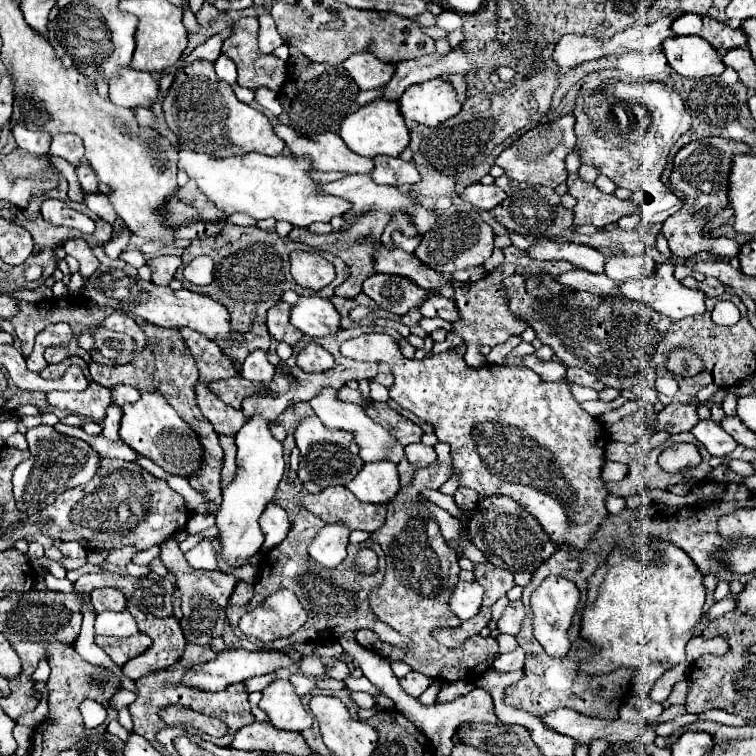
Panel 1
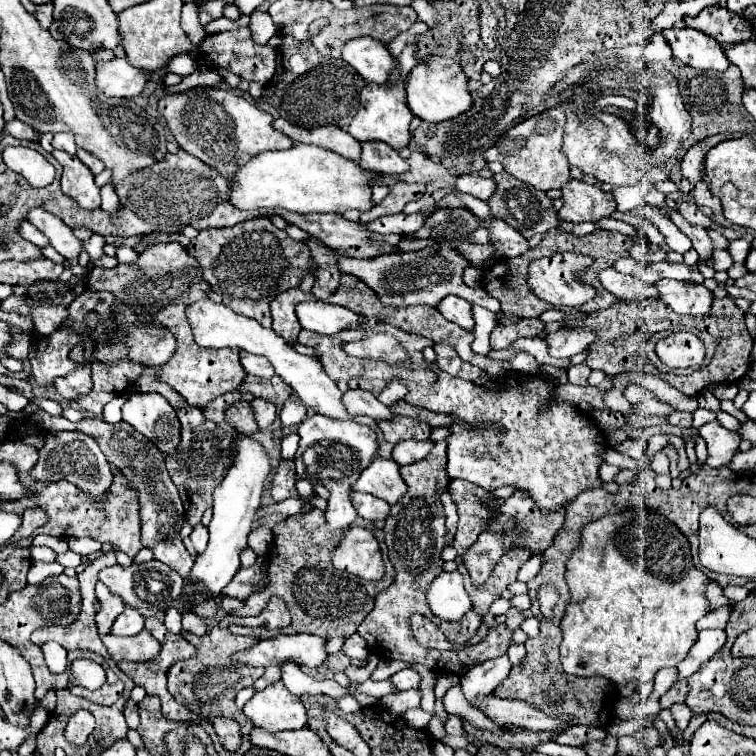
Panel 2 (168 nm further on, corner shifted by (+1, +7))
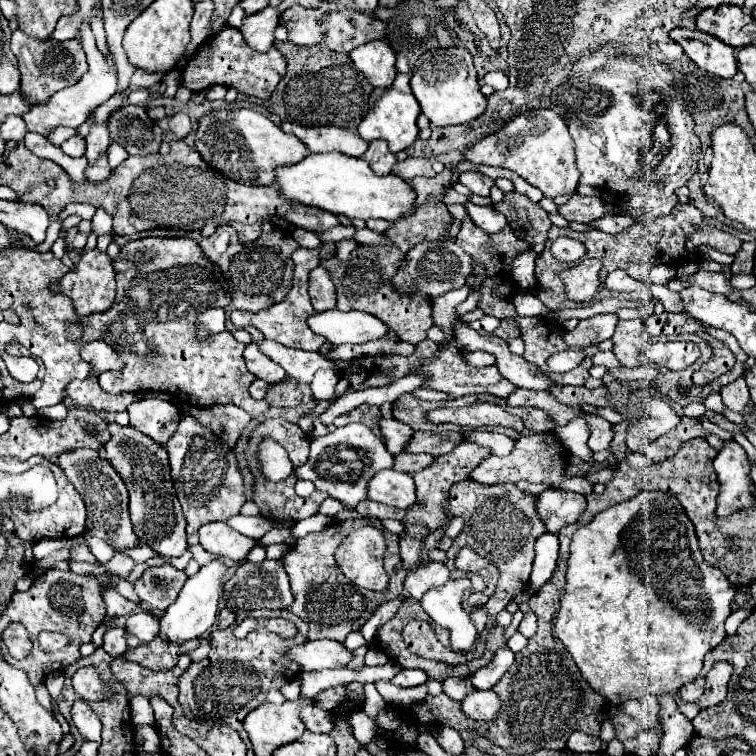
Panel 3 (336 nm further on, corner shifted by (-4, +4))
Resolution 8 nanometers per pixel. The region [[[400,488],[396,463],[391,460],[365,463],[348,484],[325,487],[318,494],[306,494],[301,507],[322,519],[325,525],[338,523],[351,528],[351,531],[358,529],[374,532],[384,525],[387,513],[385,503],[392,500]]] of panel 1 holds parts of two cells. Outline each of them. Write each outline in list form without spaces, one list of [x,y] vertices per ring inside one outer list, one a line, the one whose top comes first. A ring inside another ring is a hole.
[[[391,460],[365,463],[345,487],[357,500],[370,504],[385,504],[392,500],[401,488],[397,464]]]
[[[345,485],[325,487],[318,494],[308,493],[301,501],[306,508],[322,519],[325,525],[342,524],[351,531],[374,532],[385,522],[385,504],[370,504],[356,499]]]

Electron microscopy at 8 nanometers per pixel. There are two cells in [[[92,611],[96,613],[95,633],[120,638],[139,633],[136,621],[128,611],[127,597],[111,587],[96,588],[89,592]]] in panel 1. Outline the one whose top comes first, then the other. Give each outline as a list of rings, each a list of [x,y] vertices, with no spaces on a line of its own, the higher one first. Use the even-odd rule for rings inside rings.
[[[111,587],[96,588],[89,592],[89,597],[90,607],[96,615],[106,611],[123,612],[127,607],[125,594]]]
[[[106,611],[97,614],[94,623],[95,633],[103,636],[120,638],[130,637],[139,633],[136,621],[128,611]]]

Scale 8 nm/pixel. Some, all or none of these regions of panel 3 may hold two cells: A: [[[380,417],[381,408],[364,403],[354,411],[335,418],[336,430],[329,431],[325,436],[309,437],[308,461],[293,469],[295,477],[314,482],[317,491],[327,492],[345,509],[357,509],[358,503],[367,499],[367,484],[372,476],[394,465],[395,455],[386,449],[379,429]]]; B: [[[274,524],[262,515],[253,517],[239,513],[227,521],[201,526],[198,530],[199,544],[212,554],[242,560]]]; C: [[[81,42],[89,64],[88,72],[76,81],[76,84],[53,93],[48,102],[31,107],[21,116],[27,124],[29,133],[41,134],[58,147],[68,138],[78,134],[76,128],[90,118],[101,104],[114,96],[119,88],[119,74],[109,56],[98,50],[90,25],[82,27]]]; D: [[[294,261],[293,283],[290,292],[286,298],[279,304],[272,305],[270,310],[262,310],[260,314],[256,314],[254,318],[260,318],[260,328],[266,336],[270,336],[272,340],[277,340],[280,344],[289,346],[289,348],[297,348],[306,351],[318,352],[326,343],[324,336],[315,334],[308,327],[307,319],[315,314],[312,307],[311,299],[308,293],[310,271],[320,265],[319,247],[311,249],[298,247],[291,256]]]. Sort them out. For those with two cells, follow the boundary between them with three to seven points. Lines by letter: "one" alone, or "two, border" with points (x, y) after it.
A: two, border (337, 427), (351, 422), (362, 422), (381, 437)
B: two, border (225, 523), (241, 533), (257, 542)
C: two, border (75, 129), (67, 125), (57, 125), (45, 136)
D: one

